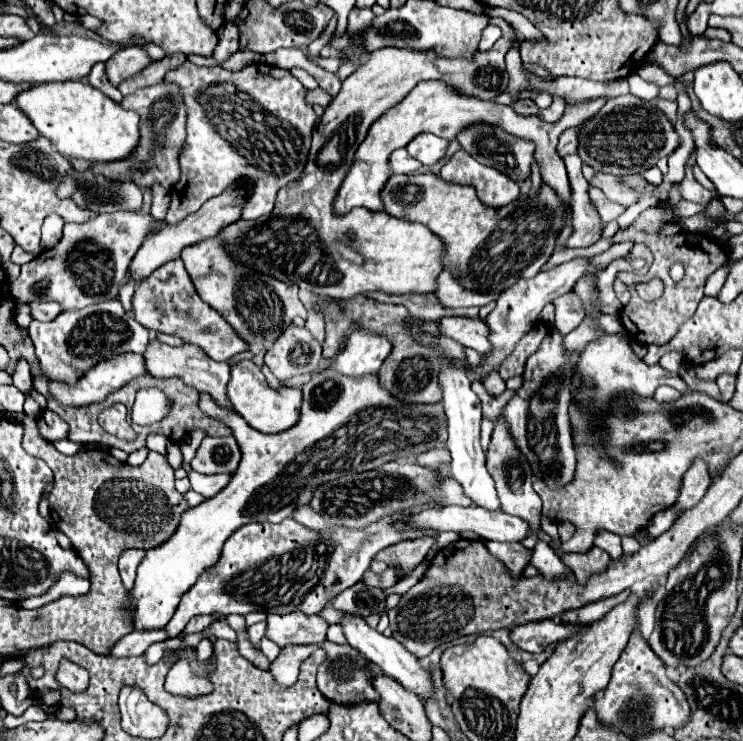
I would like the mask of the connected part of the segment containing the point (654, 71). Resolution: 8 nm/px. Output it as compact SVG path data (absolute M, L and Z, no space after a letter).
M643 64L637 74L645 80L653 80L653 82L659 82L661 86L665 84L665 80L671 80L671 84L675 84L678 81L677 77L669 76L667 72L663 72L663 68L655 66L655 64Z

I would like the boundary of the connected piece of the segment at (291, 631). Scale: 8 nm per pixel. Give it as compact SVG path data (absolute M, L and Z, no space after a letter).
M291 612L283 616L269 614L267 638L279 648L287 644L317 644L325 640L329 624L321 616L303 616L303 612Z

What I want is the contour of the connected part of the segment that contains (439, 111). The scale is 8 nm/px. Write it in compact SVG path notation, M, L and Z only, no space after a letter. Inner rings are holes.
M419 82L399 104L395 104L381 118L377 118L375 124L371 124L367 138L361 142L361 146L355 152L353 166L349 168L341 188L337 190L337 196L333 200L333 212L337 216L341 216L357 206L367 208L371 212L383 210L381 190L383 190L383 184L387 184L387 180L391 178L391 168L389 168L391 152L397 148L405 148L421 132L429 132L429 134L437 134L445 140L453 140L455 134L461 132L463 128L467 128L471 122L491 122L491 124L501 126L505 132L511 132L511 134L525 138L525 140L533 140L535 142L535 156L541 164L543 182L547 182L557 192L557 196L569 204L571 202L571 188L569 188L565 164L555 152L557 138L567 128L575 128L583 120L591 118L605 102L607 100L601 98L601 100L585 100L583 104L571 104L571 106L567 106L565 114L561 116L561 120L557 124L547 124L547 122L541 122L537 116L523 118L523 116L515 114L515 110L511 106L503 106L503 104L495 104L495 102L487 102L487 100L479 100L479 98L471 98L471 96L459 96L457 92L447 88L447 84L443 84L443 82Z

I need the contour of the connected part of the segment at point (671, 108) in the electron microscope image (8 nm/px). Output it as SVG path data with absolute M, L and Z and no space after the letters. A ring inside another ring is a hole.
M657 98L655 102L657 102L657 108L659 108L659 110L663 110L663 112L667 114L667 118L671 120L674 126L675 112L677 112L677 104L675 104L675 102L671 102L671 100L661 100L661 98Z

